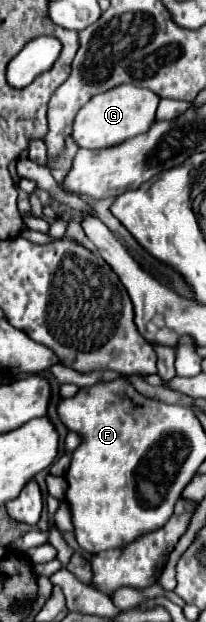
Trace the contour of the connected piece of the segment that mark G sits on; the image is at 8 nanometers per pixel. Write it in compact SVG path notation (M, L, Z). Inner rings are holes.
M132 84L116 86L104 94L94 96L86 106L80 108L74 120L72 138L78 144L78 148L90 148L90 150L106 150L110 146L122 144L124 140L150 130L158 102L160 98L150 90L144 90Z

